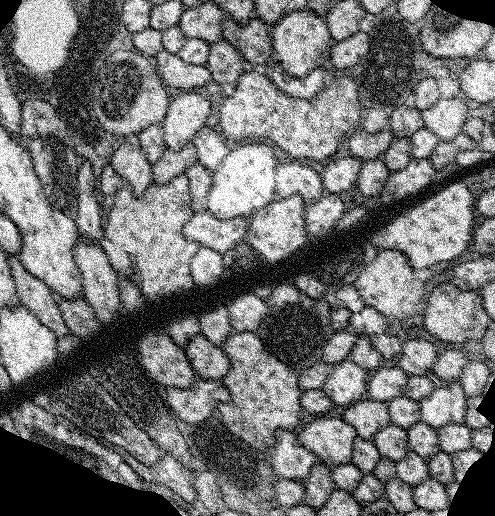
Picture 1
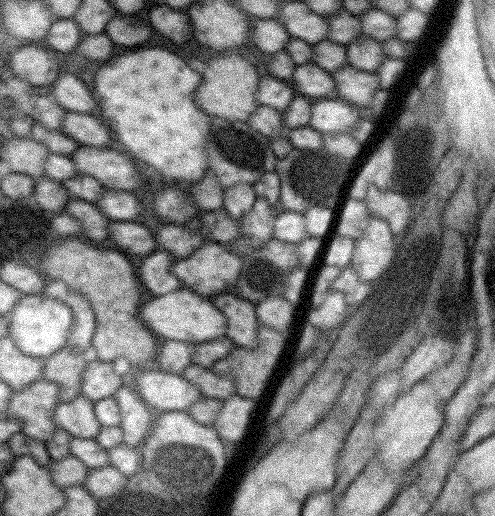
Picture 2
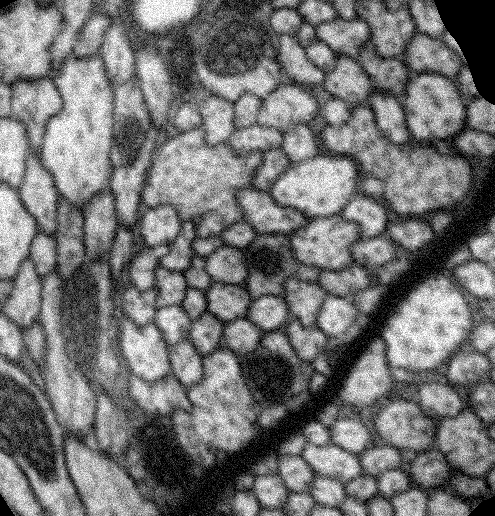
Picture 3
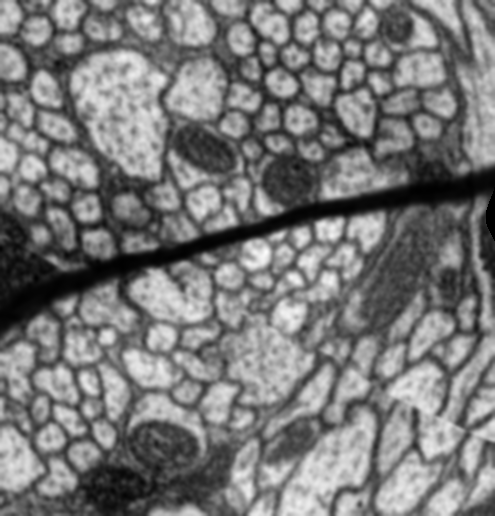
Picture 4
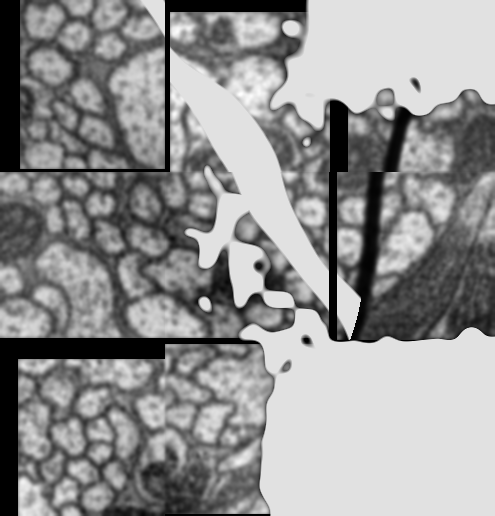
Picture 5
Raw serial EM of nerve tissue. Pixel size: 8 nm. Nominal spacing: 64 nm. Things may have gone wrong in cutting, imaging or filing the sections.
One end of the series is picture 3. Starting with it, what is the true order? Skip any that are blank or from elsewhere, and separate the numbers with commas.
3, 4, 2, 1, 5

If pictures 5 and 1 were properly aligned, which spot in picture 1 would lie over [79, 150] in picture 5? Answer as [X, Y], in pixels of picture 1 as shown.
[436, 158]

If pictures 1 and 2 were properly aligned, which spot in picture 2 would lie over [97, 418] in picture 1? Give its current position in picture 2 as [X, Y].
[452, 289]

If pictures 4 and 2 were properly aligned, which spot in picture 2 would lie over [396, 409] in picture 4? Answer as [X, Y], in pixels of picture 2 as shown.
[366, 411]

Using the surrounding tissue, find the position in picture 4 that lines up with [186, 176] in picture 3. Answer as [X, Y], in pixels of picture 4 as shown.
[270, 364]

